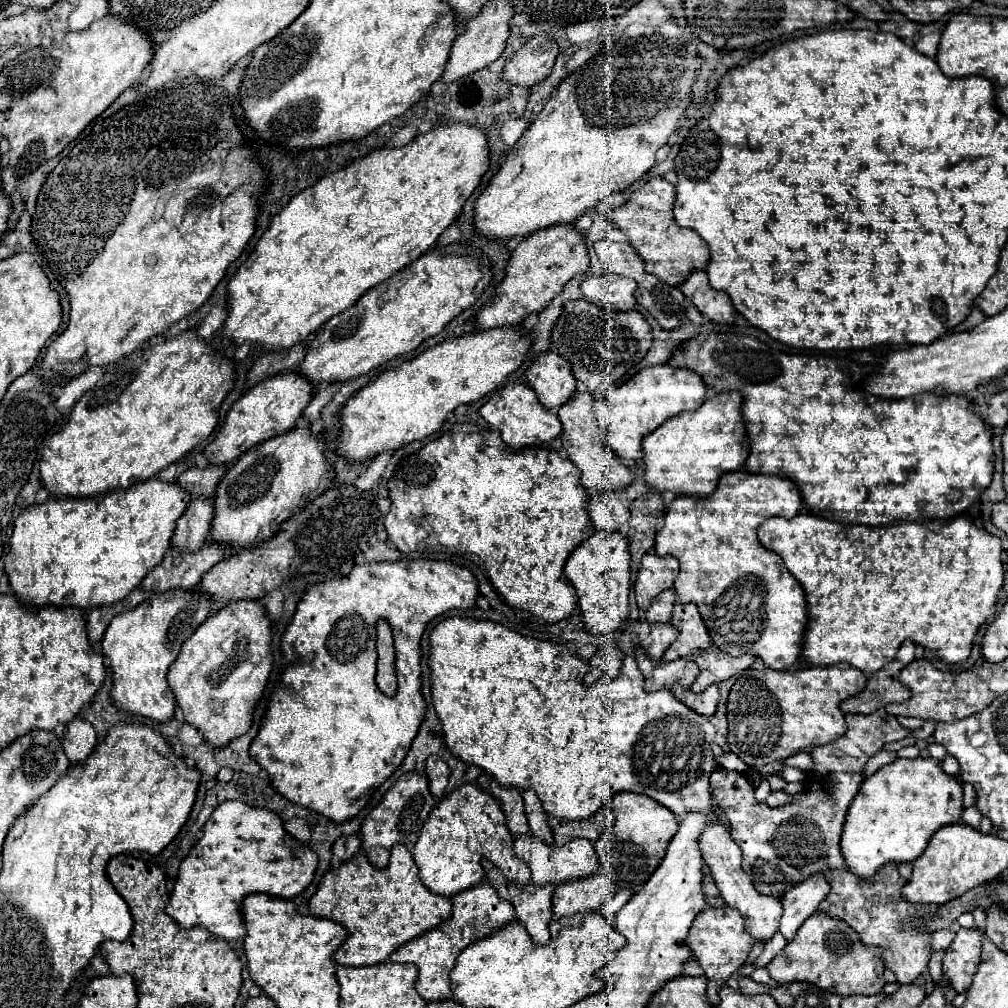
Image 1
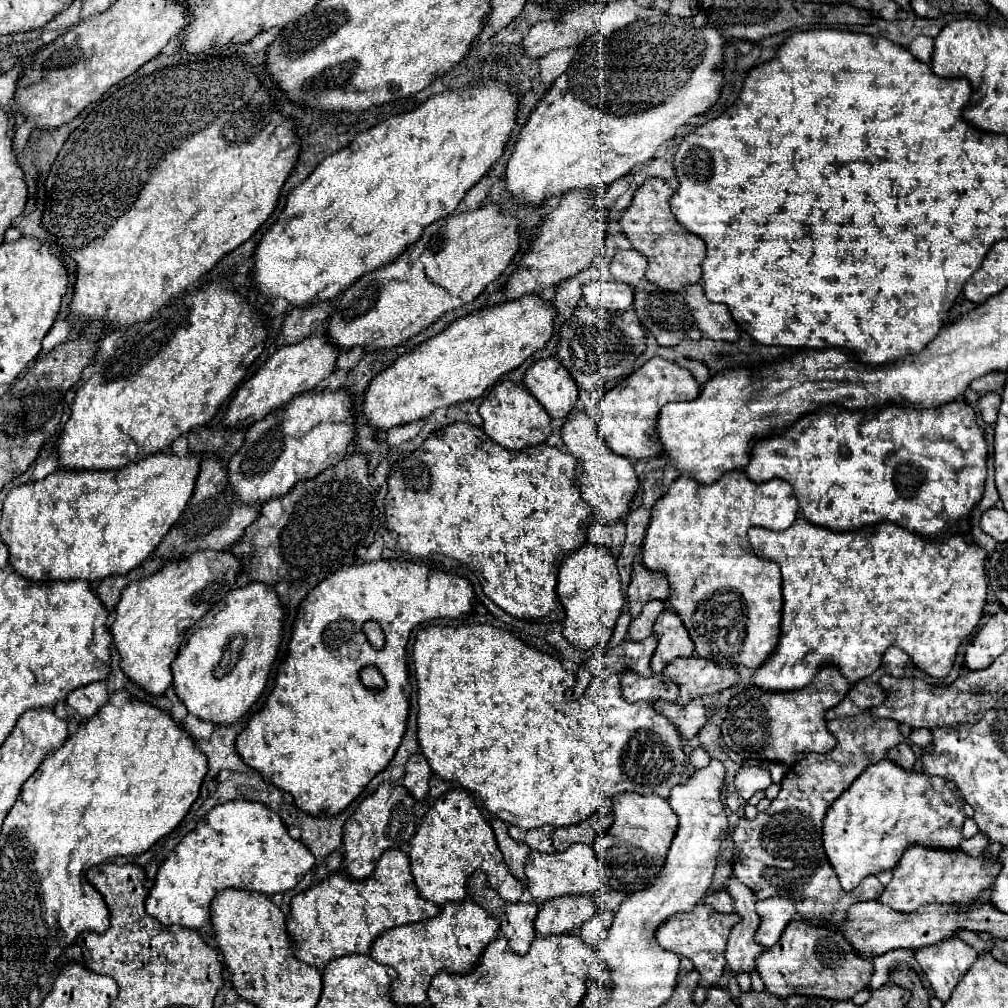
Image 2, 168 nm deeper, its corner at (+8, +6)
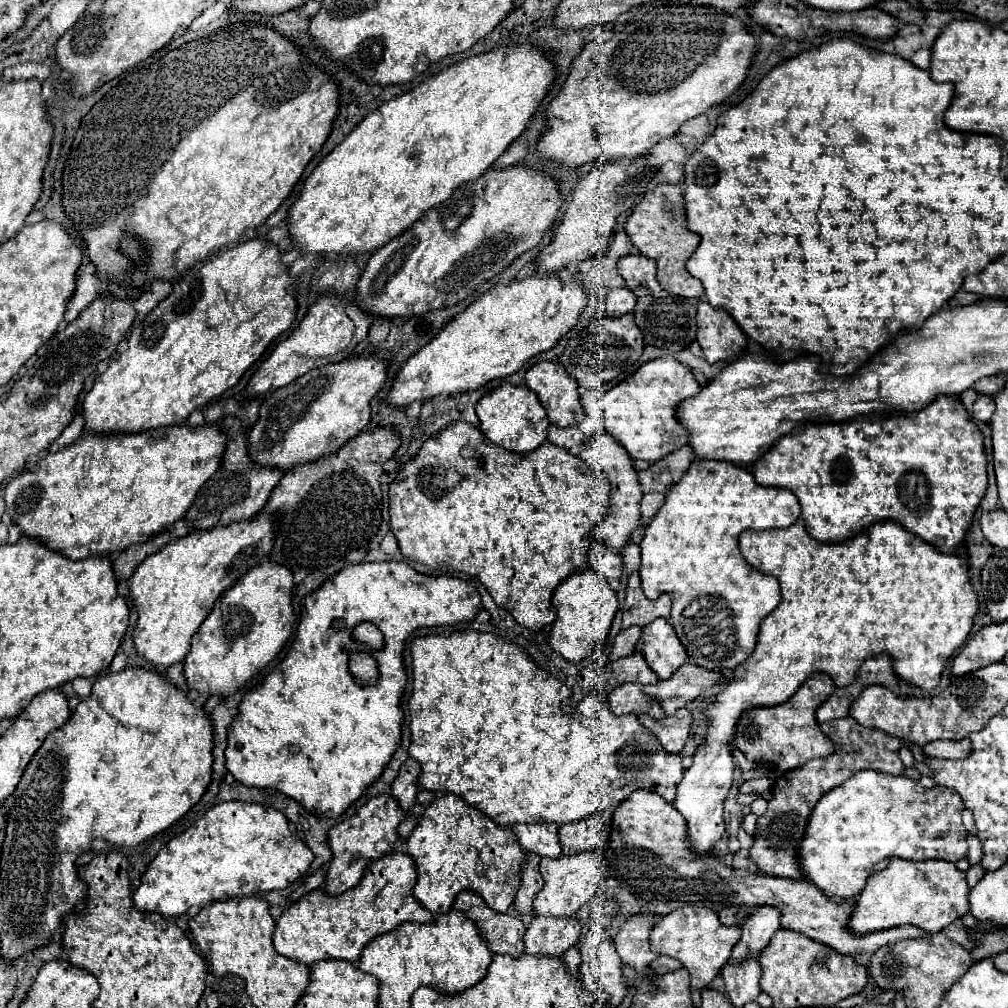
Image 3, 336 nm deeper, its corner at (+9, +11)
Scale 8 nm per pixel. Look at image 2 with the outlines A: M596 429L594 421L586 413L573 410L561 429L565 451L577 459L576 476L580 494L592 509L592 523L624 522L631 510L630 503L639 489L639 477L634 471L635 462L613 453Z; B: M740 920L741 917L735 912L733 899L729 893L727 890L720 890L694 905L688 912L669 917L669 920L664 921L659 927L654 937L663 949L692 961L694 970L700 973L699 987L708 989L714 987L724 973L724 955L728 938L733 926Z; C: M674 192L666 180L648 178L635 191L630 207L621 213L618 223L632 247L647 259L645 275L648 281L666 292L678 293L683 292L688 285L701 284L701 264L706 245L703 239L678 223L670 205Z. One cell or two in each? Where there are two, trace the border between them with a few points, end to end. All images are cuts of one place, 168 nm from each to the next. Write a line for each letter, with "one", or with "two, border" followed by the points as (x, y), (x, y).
A: one
B: two, border (701, 901), (706, 902), (718, 912), (734, 912)
C: one

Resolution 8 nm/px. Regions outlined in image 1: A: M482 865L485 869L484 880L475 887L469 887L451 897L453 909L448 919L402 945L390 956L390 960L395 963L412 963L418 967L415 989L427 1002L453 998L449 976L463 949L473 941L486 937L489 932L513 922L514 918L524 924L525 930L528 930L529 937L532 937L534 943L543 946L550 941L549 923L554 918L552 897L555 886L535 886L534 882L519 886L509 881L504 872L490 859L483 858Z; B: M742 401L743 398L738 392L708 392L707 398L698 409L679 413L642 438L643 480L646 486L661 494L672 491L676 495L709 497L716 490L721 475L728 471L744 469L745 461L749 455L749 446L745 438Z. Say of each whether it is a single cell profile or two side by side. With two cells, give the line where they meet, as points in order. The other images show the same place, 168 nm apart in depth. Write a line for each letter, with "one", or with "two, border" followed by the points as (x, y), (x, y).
A: two, border (484, 879), (502, 898), (511, 904), (515, 918)
B: one

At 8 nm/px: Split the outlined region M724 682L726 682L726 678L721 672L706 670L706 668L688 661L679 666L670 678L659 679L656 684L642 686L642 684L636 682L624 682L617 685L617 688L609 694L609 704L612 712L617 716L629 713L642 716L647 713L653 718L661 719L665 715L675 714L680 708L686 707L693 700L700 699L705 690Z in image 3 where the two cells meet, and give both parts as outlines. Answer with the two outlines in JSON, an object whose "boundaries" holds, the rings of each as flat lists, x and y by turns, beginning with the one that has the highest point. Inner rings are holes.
{"boundaries":[[[690,661,685,662,666,680,656,684,646,684,642,690,646,695,660,701,665,715,671,716,693,700,700,699,705,690,726,682,718,671,706,670]],[[624,682,617,685,617,688,609,694,609,704,612,712,617,716,629,713,642,716,647,713,656,719,664,718,665,711,660,701,646,695,642,687,642,684,636,682]]]}

